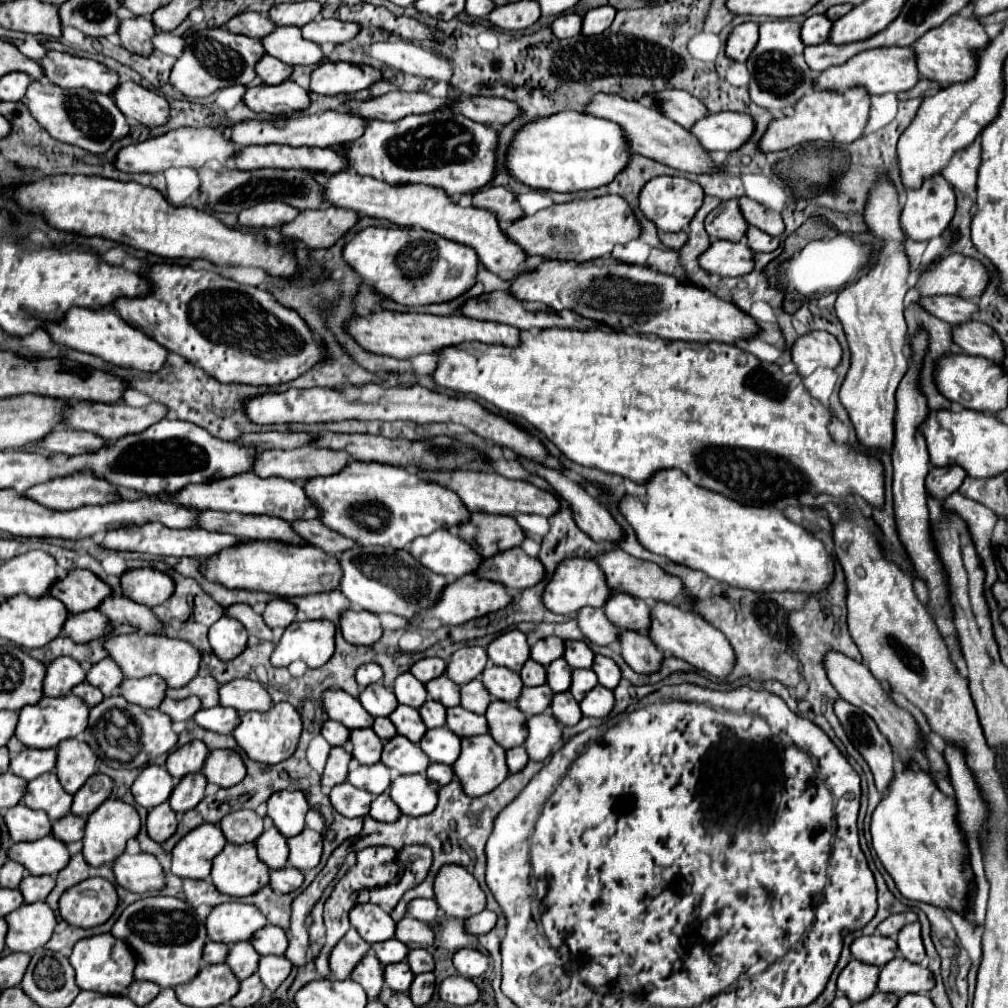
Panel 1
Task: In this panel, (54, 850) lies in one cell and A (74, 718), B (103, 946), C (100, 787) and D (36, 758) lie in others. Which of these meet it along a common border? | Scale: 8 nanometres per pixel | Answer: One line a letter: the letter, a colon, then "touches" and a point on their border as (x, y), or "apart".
A: apart
B: apart
C: apart
D: apart

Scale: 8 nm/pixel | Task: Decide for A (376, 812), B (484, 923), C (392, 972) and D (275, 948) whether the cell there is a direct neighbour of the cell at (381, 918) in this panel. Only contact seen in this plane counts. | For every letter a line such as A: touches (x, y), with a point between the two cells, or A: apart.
A: apart
B: apart
C: apart
D: apart

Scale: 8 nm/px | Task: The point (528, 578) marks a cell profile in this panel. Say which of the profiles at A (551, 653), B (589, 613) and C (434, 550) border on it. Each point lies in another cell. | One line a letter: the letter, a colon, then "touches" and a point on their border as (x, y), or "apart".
A: apart
B: apart
C: touches (479, 565)

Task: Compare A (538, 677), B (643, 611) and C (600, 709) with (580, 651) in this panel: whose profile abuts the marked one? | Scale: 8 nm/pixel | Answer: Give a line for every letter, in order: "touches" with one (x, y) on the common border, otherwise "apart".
A: apart
B: apart
C: apart

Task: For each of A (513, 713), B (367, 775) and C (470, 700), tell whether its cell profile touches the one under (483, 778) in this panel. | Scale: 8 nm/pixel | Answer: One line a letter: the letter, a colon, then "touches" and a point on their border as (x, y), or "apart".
A: touches (496, 741)
B: apart
C: apart

